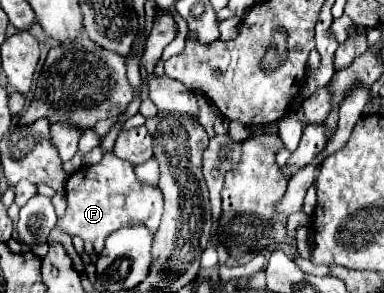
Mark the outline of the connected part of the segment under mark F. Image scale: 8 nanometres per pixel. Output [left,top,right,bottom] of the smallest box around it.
[57,153,163,251]

